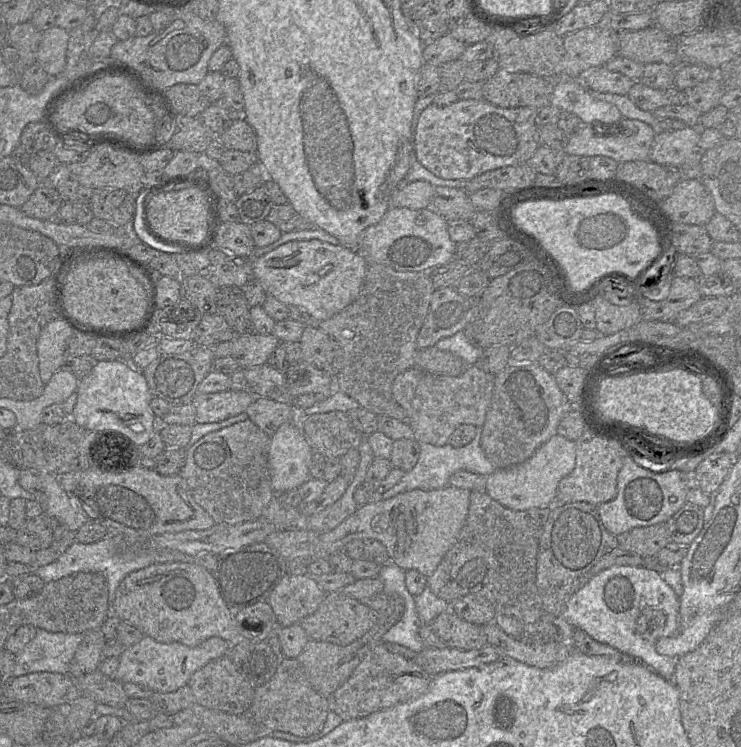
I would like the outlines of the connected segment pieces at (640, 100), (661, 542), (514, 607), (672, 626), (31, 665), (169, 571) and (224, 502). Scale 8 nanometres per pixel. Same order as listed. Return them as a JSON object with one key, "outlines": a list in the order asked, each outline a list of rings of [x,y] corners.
{"outlines":[[[[635,82],[627,96],[641,110],[649,112],[660,107],[683,103],[683,92],[677,88],[658,90],[641,82]]],[[[664,524],[636,527],[616,537],[618,548],[634,552],[642,558],[653,558],[671,542]]],[[[472,491],[468,515],[461,532],[434,573],[427,578],[427,586],[439,598],[453,603],[467,594],[481,595],[494,607],[496,615],[514,617],[523,624],[534,623],[543,615],[536,586],[536,557],[540,527],[525,511],[513,511],[492,499],[485,491]]],[[[613,566],[606,569],[594,576],[569,599],[565,619],[574,628],[583,630],[594,640],[638,659],[661,677],[673,682],[673,674],[679,658],[660,655],[655,649],[659,639],[673,636],[679,629],[679,598],[664,581],[662,574],[633,566]]],[[[37,629],[35,637],[17,654],[13,677],[36,672],[69,674],[71,661],[84,634]]],[[[157,563],[131,572],[116,590],[113,614],[122,622],[139,629],[145,636],[161,643],[179,642],[187,646],[197,646],[210,637],[220,637],[231,644],[239,640],[235,612],[223,601],[213,573],[196,563]]],[[[249,419],[210,432],[186,448],[186,460],[178,473],[186,482],[195,502],[206,510],[216,524],[235,525],[261,517],[276,493],[269,472],[270,436]]]]}

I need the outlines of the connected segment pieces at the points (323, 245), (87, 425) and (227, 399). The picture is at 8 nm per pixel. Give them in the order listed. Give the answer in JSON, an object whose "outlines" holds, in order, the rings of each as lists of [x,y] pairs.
{"outlines":[[[[320,240],[289,241],[260,257],[251,257],[253,277],[273,296],[287,306],[297,306],[307,311],[315,320],[327,320],[350,305],[359,295],[369,263],[358,250],[342,245],[332,245]]],[[[129,358],[124,360],[94,362],[91,372],[79,379],[77,402],[69,418],[77,425],[90,431],[115,431],[129,437],[140,447],[158,432],[158,420],[150,408],[152,395],[142,370],[135,368]]],[[[228,389],[216,393],[198,393],[193,399],[196,423],[215,423],[245,413],[255,396],[250,391]]]]}

